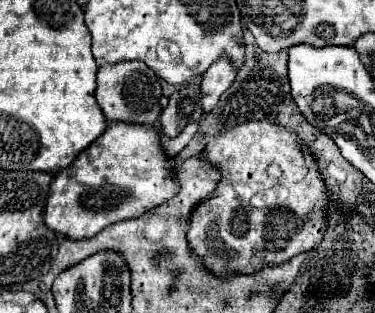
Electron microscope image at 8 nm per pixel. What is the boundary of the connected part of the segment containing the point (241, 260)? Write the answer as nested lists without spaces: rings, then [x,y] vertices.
[[[267,120],[245,122],[213,136],[205,148],[205,158],[221,168],[221,180],[213,196],[205,198],[193,210],[187,238],[193,252],[197,252],[217,276],[249,272],[253,266],[261,266],[261,262],[289,262],[289,258],[319,246],[327,228],[329,192],[311,148],[303,140],[297,140],[293,132]]]

